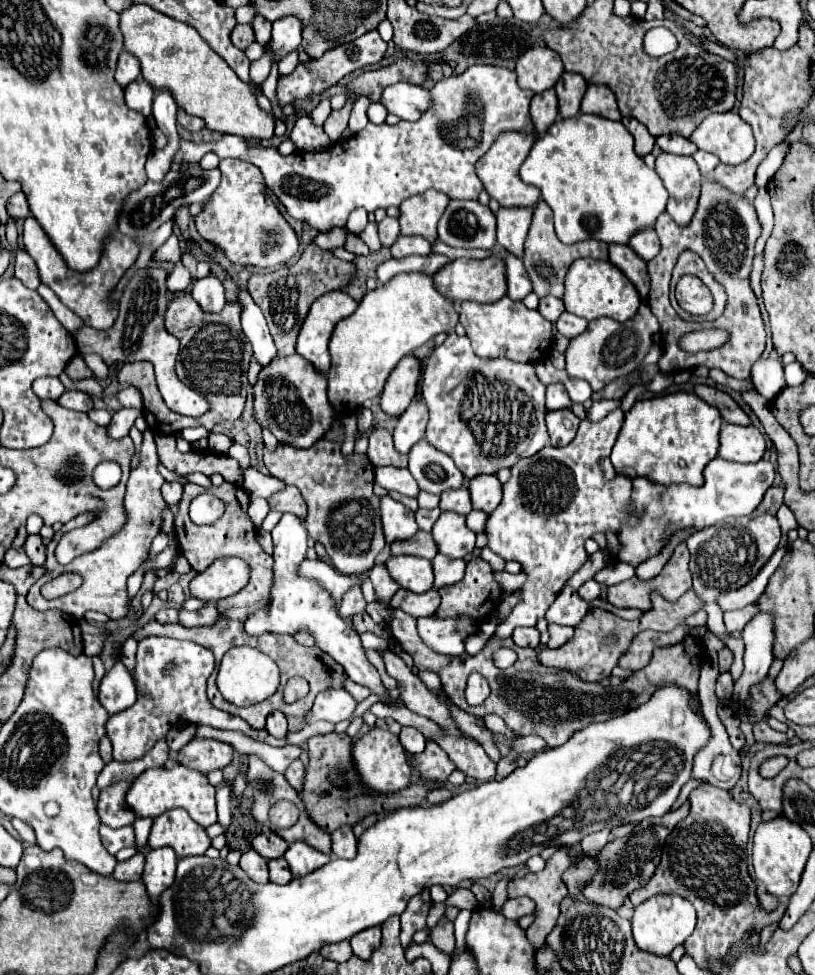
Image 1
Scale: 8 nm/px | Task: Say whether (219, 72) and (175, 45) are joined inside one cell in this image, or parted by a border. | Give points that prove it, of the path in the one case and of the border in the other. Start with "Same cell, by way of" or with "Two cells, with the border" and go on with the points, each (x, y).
Same cell, by way of (203, 71), (201, 53)

